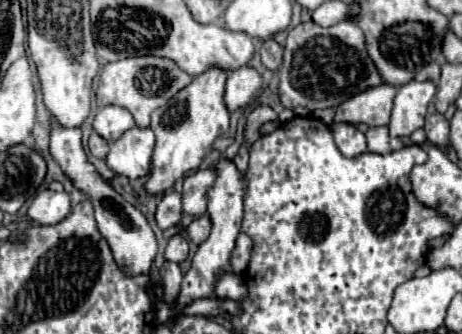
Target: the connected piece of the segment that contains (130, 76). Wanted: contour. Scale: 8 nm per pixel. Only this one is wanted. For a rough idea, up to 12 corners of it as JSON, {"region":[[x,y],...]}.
{"region":[[173,61],[107,63],[97,105],[131,111],[139,127],[191,83]]}

